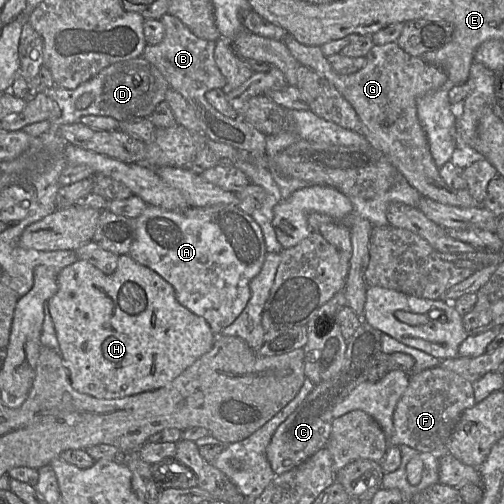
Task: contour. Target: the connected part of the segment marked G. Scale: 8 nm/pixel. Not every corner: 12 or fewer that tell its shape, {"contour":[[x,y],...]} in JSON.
{"contour":[[283,41],[350,102],[365,139],[423,197],[482,206],[443,181],[417,99],[444,70],[396,41],[342,75],[319,46]]}

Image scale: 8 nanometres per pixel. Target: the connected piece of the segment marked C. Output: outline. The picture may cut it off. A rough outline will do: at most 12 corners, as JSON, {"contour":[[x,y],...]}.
{"contour":[[362,320],[341,370],[316,385],[266,448],[276,475],[326,446],[333,409],[382,353]]}

